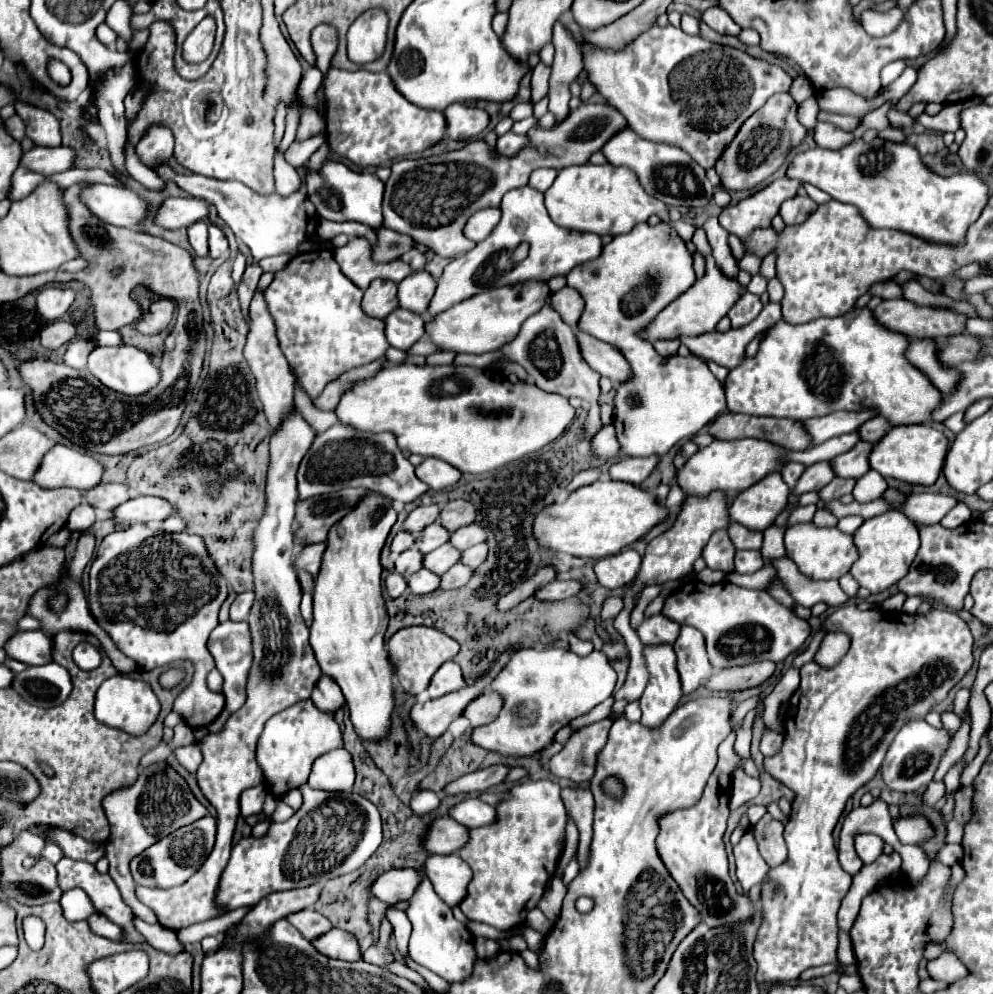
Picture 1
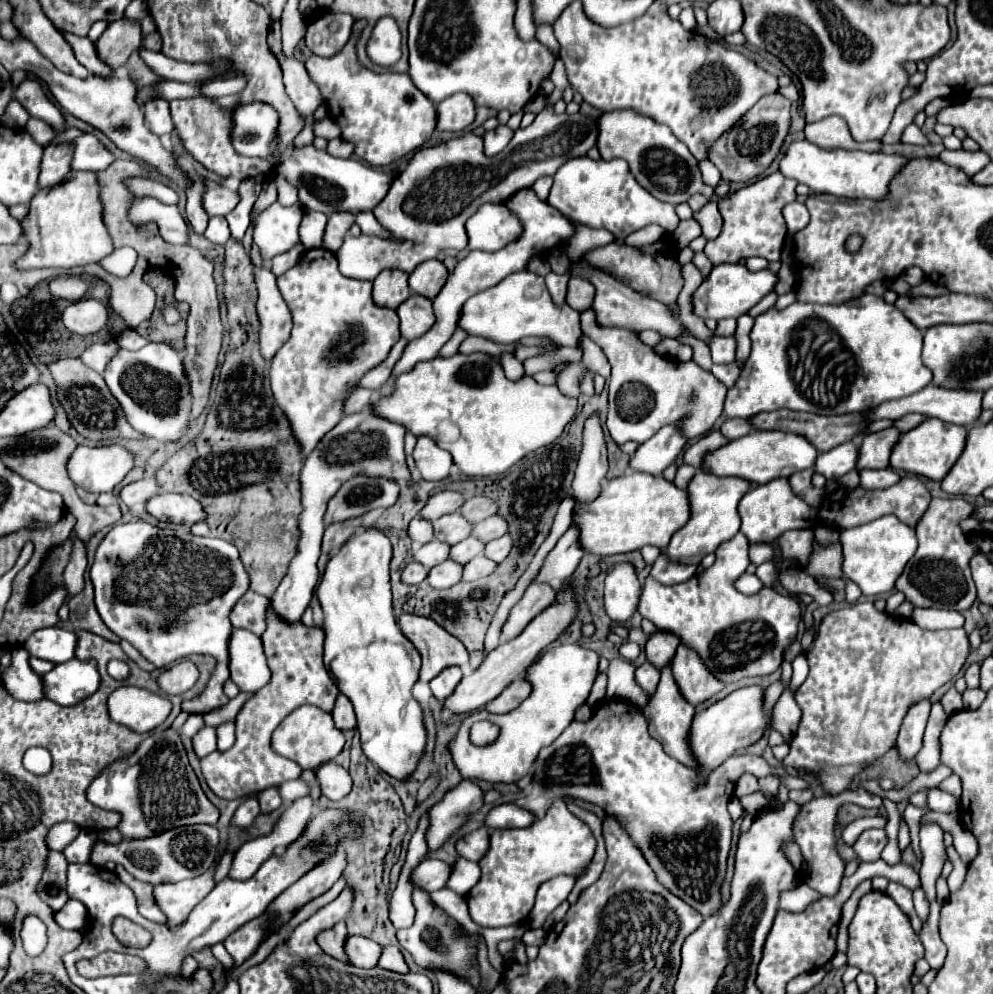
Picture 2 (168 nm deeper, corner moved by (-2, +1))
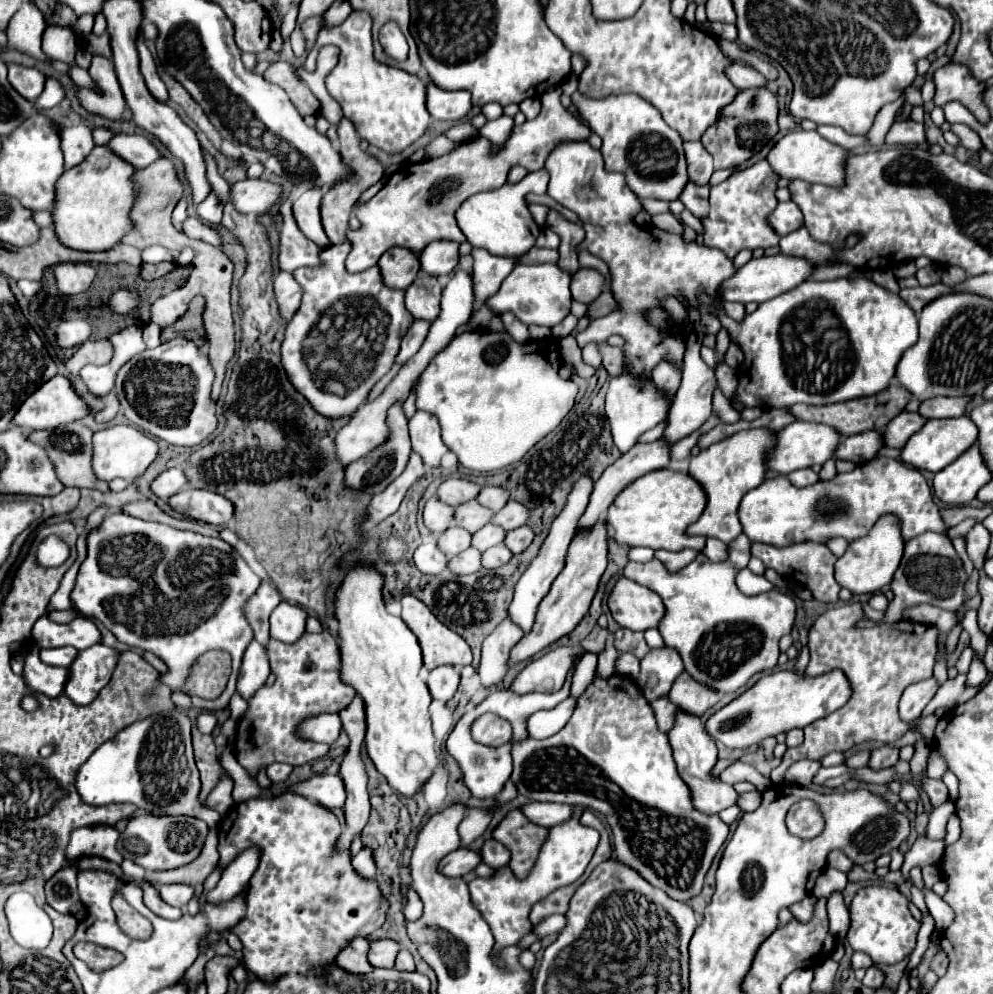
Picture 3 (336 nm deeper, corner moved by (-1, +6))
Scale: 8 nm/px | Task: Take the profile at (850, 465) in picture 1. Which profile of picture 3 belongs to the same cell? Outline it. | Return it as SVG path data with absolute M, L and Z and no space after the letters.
M899 413L897 417L893 417L893 421L889 421L889 425L883 431L883 445L887 447L895 447L901 449L907 439L919 431L925 425L923 417L917 417L917 413Z

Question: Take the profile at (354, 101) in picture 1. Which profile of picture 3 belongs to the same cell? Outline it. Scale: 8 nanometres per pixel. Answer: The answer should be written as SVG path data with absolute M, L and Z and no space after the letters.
M353 11L339 27L321 29L313 49L307 55L307 71L315 71L315 59L323 45L337 45L341 49L339 63L325 77L325 85L329 95L341 105L343 115L355 125L359 137L367 139L369 145L379 147L387 155L395 155L425 133L431 119L425 107L427 81L401 69L381 65L373 59L371 17L367 11Z

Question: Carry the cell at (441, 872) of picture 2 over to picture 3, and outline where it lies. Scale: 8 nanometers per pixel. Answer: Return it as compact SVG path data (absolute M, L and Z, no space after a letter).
M457 849L449 855L445 855L439 863L439 871L445 877L461 877L465 873L469 873L471 869L477 867L477 863L481 861L481 855L469 849Z

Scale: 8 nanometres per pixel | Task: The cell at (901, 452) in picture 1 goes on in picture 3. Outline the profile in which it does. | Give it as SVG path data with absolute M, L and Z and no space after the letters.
M957 417L957 419L929 419L901 449L901 461L925 469L931 473L939 473L945 469L949 463L953 463L963 451L967 451L975 441L977 441L977 427L969 417Z

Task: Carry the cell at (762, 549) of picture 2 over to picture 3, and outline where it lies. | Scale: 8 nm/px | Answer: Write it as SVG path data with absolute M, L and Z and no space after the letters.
M801 541L801 543L787 545L787 547L773 547L773 545L767 545L767 543L753 543L751 545L751 555L761 559L765 567L775 569L779 575L791 575L791 579L795 583L799 583L801 587L811 589L815 599L819 599L823 603L835 603L839 599L841 585L835 581L835 573L833 573L833 565L835 565L837 557L823 543Z

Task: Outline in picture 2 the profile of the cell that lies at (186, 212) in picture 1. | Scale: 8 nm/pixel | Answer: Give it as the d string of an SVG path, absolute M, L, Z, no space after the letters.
M218 184L210 186L204 194L204 208L208 216L226 216L236 208L238 202L240 202L238 190L230 190Z

